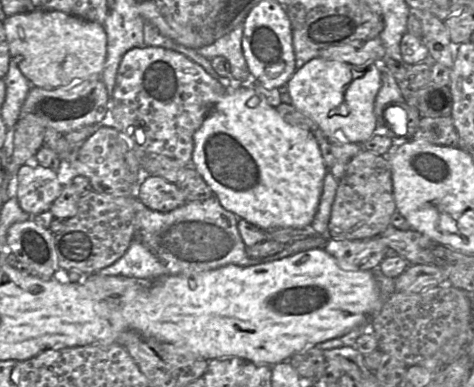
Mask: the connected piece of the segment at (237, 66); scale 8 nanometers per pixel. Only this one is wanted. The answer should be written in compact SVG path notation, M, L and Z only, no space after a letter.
M241 23L211 45L195 50L209 60L217 56L226 58L231 66L231 76L236 81L249 82L251 75L242 49L243 33L244 23Z

